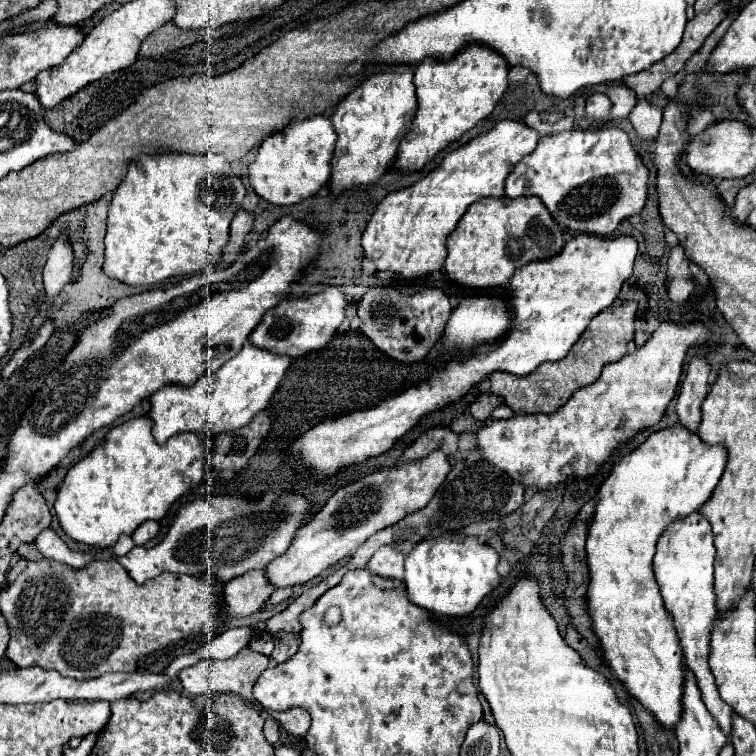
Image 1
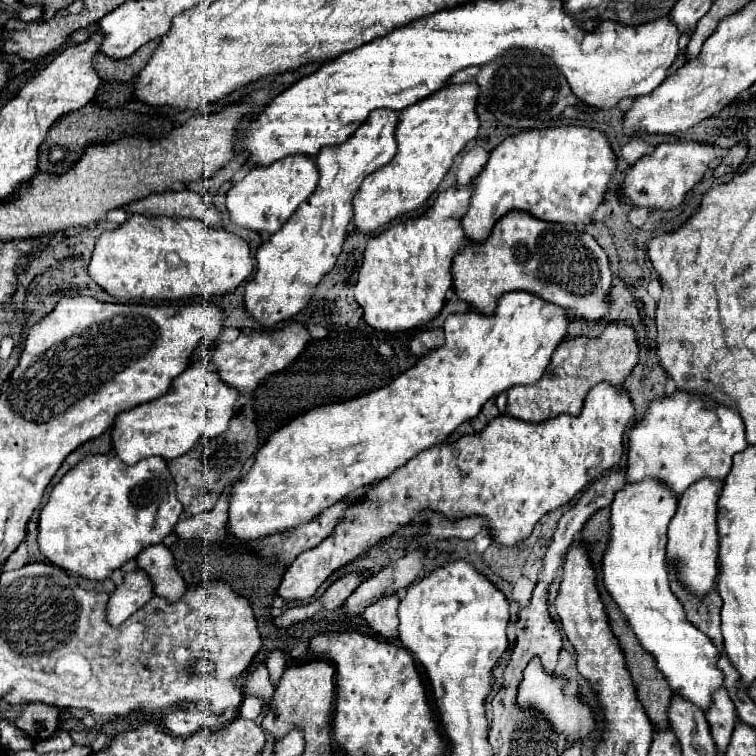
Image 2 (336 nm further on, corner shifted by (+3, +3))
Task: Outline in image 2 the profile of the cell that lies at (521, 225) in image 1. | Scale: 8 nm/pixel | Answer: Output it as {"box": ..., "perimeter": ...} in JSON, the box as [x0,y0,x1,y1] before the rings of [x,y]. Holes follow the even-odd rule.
{"box":[452,211,612,325],"perimeter":[[[524,211],[508,213],[494,225],[490,237],[482,245],[466,243],[466,247],[454,259],[452,275],[456,295],[482,315],[494,313],[498,297],[510,291],[526,291],[540,295],[542,299],[554,305],[562,305],[562,309],[570,313],[570,319],[582,319],[590,325],[600,323],[608,315],[608,293],[612,287],[612,271],[608,267],[608,257],[590,233],[578,231],[572,223],[548,223]]]}

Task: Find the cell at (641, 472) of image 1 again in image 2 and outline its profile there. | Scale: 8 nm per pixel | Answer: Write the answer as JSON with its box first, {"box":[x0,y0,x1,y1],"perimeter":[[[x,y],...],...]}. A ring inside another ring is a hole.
{"box":[628,391,748,495],"perimeter":[[[682,391],[654,399],[642,419],[632,427],[628,443],[628,483],[656,477],[676,495],[684,493],[698,479],[724,479],[730,473],[732,457],[748,447],[742,417],[738,417],[736,409],[714,405],[710,397]]]}

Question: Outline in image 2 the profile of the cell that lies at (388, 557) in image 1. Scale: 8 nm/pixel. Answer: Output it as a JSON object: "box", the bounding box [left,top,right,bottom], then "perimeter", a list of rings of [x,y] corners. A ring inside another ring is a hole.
{"box":[364,595,398,639],"perimeter":[[[386,595],[384,599],[378,599],[374,605],[370,605],[364,611],[364,619],[372,633],[386,637],[386,639],[398,639],[398,597]]]}

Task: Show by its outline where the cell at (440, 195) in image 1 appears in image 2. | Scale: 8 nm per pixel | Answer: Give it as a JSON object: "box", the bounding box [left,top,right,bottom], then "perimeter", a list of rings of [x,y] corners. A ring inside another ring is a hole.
{"box":[354,185,472,335],"perimeter":[[[472,185],[452,187],[446,193],[440,193],[434,205],[422,217],[406,219],[404,223],[398,223],[396,227],[390,227],[380,235],[368,239],[362,267],[360,267],[360,277],[354,285],[354,299],[360,305],[362,319],[368,327],[384,335],[406,333],[428,323],[440,313],[440,309],[446,303],[446,293],[452,287],[452,261],[458,249],[466,245],[460,219],[468,211],[470,191],[472,191]]]}

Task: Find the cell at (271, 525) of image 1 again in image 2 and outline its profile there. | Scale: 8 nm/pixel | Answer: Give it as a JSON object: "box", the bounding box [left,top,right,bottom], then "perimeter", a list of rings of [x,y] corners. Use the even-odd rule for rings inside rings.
{"box":[106,569,152,627],"perimeter":[[[142,569],[126,573],[124,583],[116,587],[116,591],[108,599],[106,623],[114,627],[122,625],[132,613],[136,613],[144,603],[148,603],[152,595],[152,581]]]}

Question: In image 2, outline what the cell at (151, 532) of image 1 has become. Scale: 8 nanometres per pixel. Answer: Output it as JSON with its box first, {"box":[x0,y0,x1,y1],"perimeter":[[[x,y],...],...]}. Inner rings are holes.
{"box":[136,543,186,603],"perimeter":[[[162,543],[150,545],[138,555],[136,563],[152,579],[154,595],[158,595],[170,603],[182,599],[182,595],[186,593],[186,585],[176,569],[170,549],[166,549]]]}

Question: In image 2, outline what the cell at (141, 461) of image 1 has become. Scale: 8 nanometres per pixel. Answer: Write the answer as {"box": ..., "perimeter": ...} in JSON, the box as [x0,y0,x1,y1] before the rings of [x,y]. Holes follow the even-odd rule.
{"box":[38,453,182,581],"perimeter":[[[114,453],[90,455],[70,469],[48,495],[48,503],[40,511],[38,547],[52,563],[66,569],[70,575],[80,575],[90,581],[104,581],[112,571],[120,569],[150,545],[162,543],[172,533],[182,513],[182,503],[176,499],[174,481],[162,457],[142,459],[136,465],[124,465]]]}

